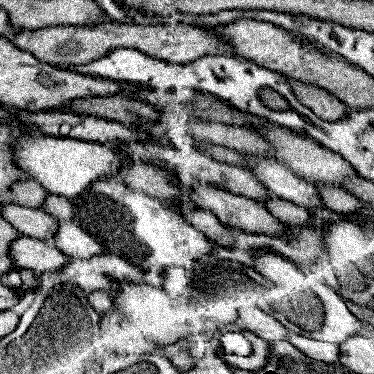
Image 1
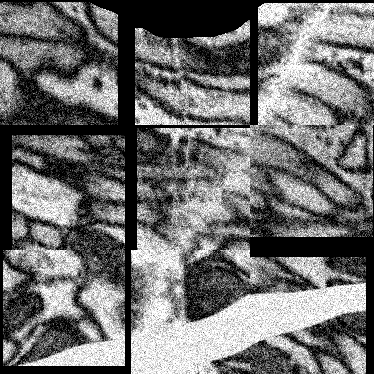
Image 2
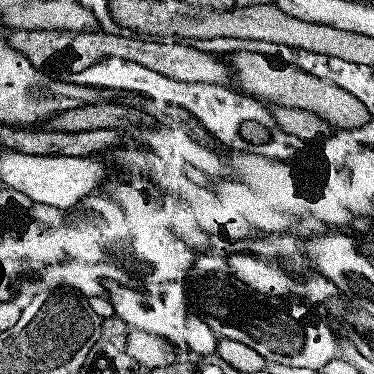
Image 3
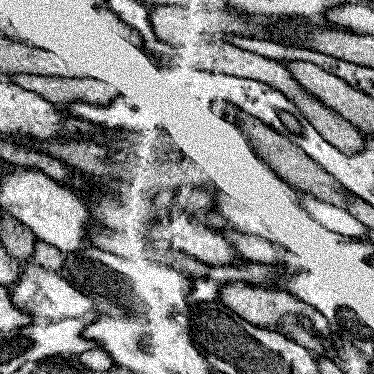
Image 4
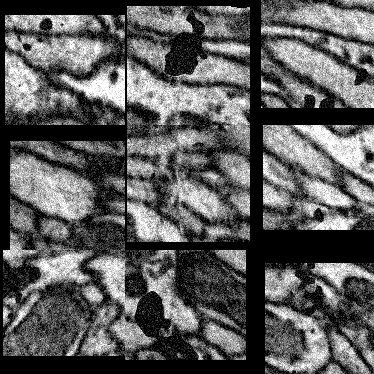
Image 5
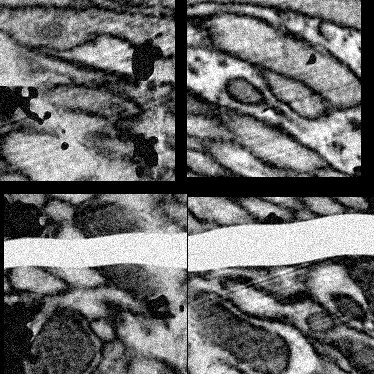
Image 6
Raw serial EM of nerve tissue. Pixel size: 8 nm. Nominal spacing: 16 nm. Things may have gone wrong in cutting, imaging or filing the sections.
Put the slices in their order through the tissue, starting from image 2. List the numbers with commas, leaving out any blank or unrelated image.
2, 4, 5, 3, 6, 1

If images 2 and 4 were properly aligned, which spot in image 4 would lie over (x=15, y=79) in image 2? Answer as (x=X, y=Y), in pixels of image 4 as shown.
(x=47, y=106)

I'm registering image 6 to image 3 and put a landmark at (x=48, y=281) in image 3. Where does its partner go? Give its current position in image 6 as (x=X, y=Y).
(x=47, y=308)

